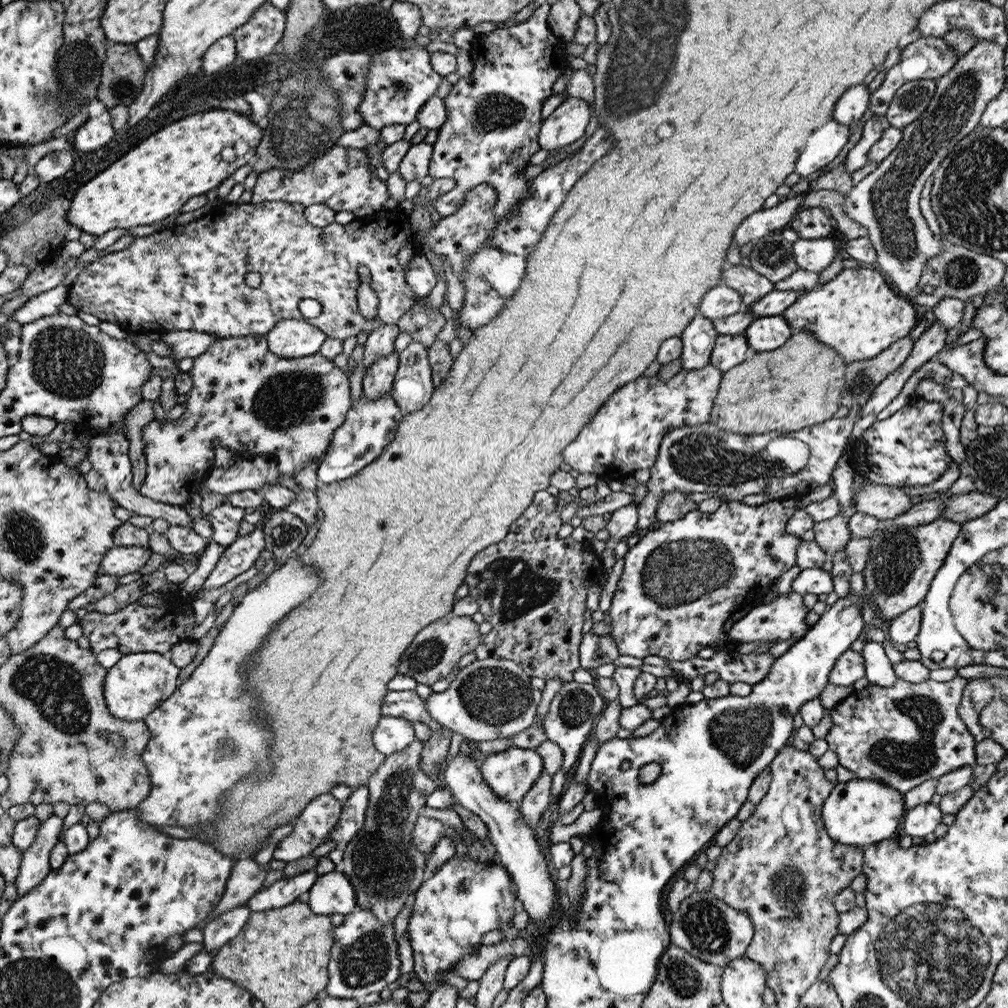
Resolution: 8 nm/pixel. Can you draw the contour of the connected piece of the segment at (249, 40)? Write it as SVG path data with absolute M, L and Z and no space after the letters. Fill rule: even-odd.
M264 4L253 13L249 23L244 24L233 32L238 57L245 61L252 61L268 56L277 48L286 30L286 16L270 6Z

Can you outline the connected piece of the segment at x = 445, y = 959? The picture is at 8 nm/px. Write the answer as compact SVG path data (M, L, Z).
M450 857L447 863L439 866L435 873L421 883L415 894L412 913L407 926L410 946L412 946L414 957L414 973L416 978L424 984L426 991L434 993L438 991L443 982L438 980L438 974L443 972L454 972L457 962L463 956L477 952L482 934L490 930L501 930L507 928L514 916L514 898L511 891L511 876L509 872L497 862L485 863L484 858L479 862L467 857Z

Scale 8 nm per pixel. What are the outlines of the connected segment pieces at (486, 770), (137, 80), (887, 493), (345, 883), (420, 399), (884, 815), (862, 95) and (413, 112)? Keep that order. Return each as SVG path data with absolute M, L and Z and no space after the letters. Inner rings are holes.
M509 747L482 757L479 770L486 784L510 803L523 799L533 782L540 778L544 765L535 749Z
M112 44L110 46L110 62L102 63L102 84L98 86L98 100L108 109L118 105L132 104L138 94L142 94L145 87L146 74L149 73L150 64L142 60L135 45Z
M864 481L862 488L854 494L856 513L874 516L878 520L894 520L914 506L912 498L902 489Z
M334 870L318 875L304 899L314 913L347 915L357 906L354 889L344 873Z
M412 341L399 353L391 395L404 413L419 411L434 392L427 349L422 343Z
M856 778L835 784L821 808L821 817L832 840L848 846L866 847L893 838L905 814L904 805L903 794L890 785Z
M860 84L850 88L836 101L833 120L838 124L854 126L868 110L871 93L868 86Z
M413 45L407 50L394 48L372 56L366 72L366 93L359 106L364 122L376 130L389 124L410 124L426 102L436 95L442 74L434 71L433 55L425 48Z

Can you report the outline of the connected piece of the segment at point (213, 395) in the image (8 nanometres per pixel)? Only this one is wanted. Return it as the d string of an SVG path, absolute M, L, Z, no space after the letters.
M265 335L219 338L204 354L194 358L193 367L188 373L192 376L193 384L190 391L187 392L186 410L183 415L177 419L176 423L159 424L155 418L143 428L147 471L139 492L143 494L144 498L156 500L160 504L184 506L190 502L194 492L196 473L198 471L210 470L214 467L213 440L218 440L220 446L241 453L245 457L276 456L279 472L293 477L296 476L299 474L299 471L307 467L306 464L321 458L325 454L332 436L334 436L334 430L337 430L338 426L342 426L342 423L344 423L344 418L347 418L348 410L350 410L350 402L352 402L350 388L348 388L348 376L344 374L344 370L336 368L329 357L322 356L319 352L300 358L279 357L276 353L270 352Z

